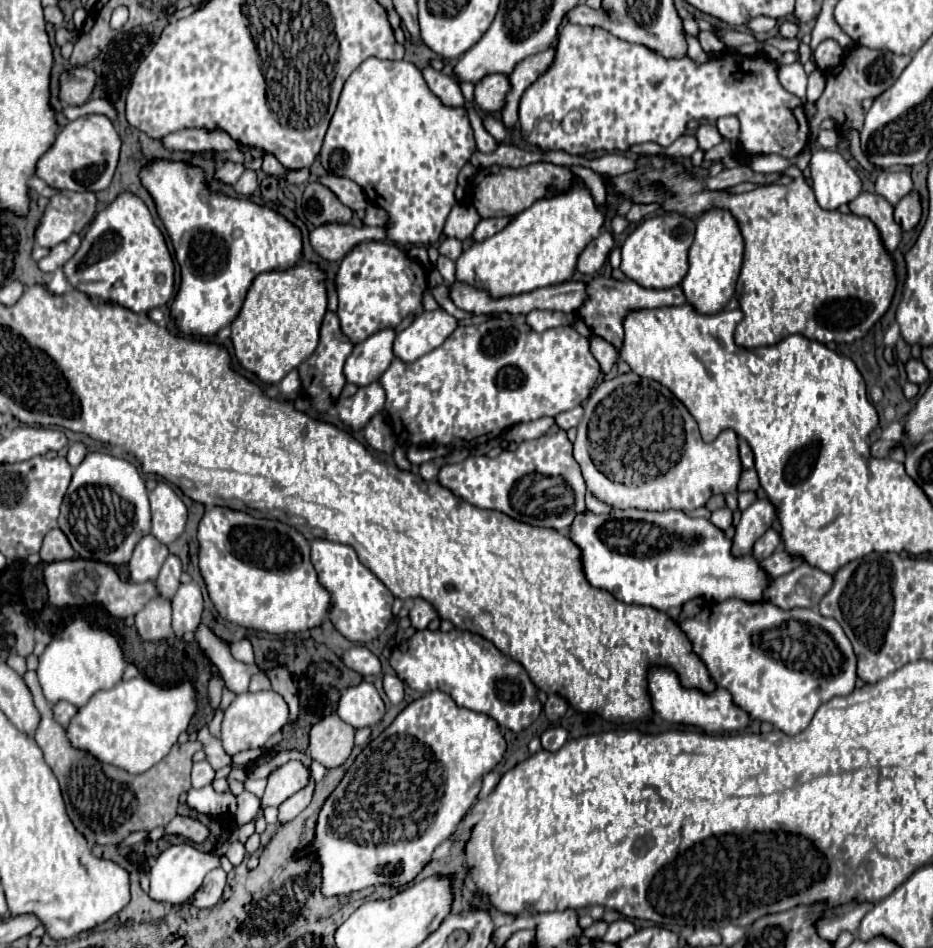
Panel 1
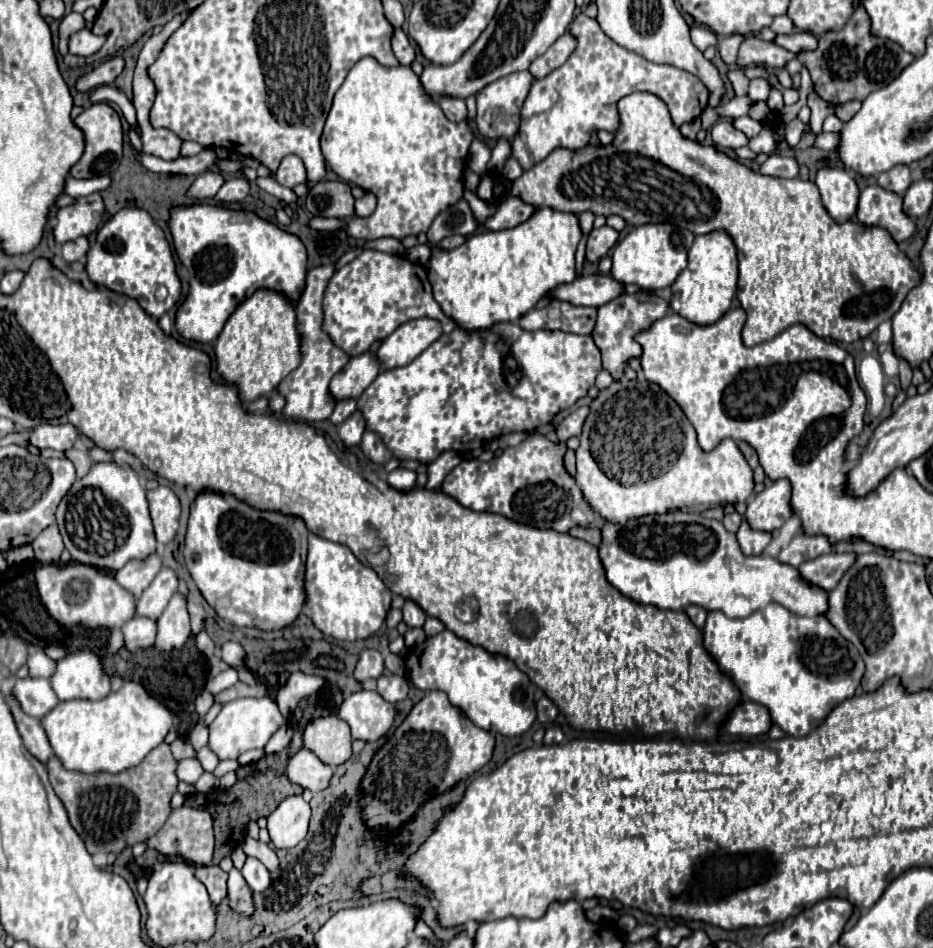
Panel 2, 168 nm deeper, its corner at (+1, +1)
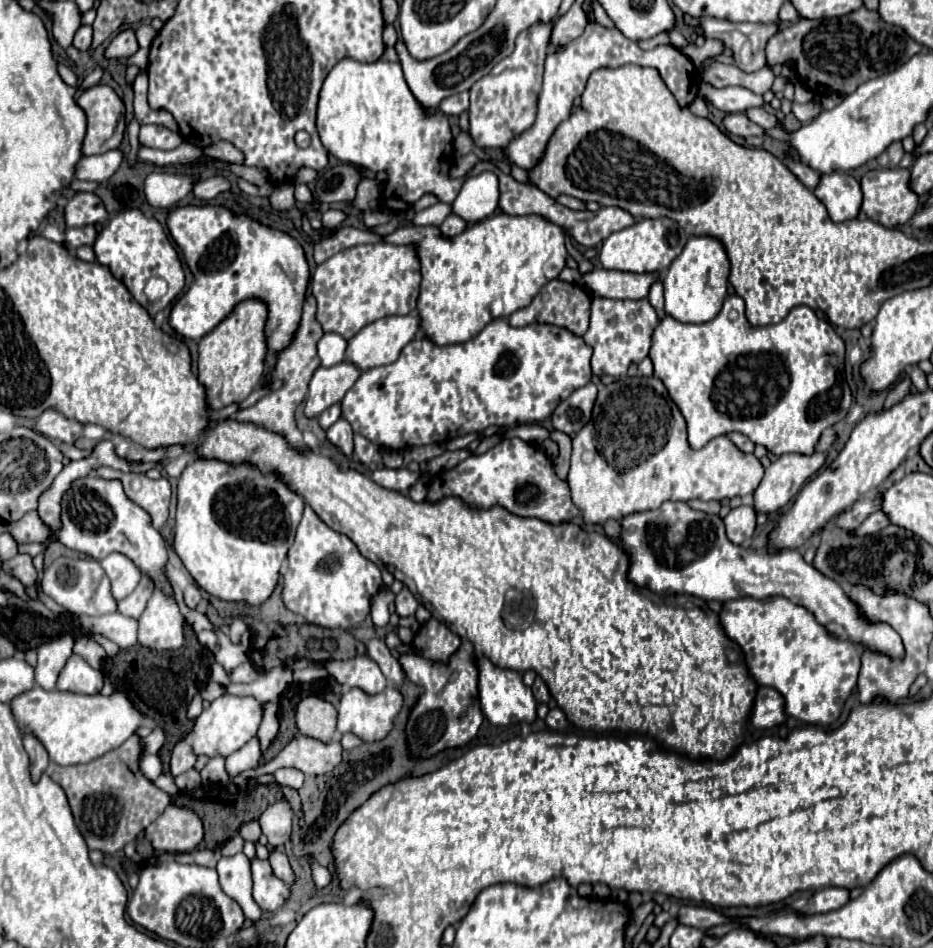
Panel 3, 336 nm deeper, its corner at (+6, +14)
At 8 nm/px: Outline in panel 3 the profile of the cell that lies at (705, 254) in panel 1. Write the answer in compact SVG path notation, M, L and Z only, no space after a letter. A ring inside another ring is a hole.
M709 236L689 238L683 252L669 266L663 288L665 288L665 312L679 322L709 322L719 314L719 308L727 294L729 260L723 244Z

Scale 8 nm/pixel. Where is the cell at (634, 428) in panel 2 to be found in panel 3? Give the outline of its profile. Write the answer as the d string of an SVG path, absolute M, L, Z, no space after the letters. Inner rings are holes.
M635 376L635 378L619 378L617 384L613 386L607 386L607 390L601 390L599 394L599 400L595 402L595 408L593 408L593 418L587 426L583 426L583 430L573 438L573 454L571 454L571 470L569 470L569 476L567 476L567 486L571 490L571 500L573 504L579 508L581 516L583 516L583 522L585 524L605 524L609 518L615 518L615 520L621 520L623 516L629 516L629 514L635 514L635 512L643 512L643 510L655 510L659 508L665 500L673 500L673 502L687 502L687 500L693 500L693 498L699 498L699 500L723 500L723 498L735 498L735 496L745 496L745 494L753 494L755 488L759 486L759 480L763 478L763 464L759 462L757 456L753 454L745 454L741 452L727 436L717 436L713 438L707 446L703 446L701 450L693 450L687 442L687 426L685 426L685 418L681 416L679 408L675 406L675 402L669 398L667 394L667 388L663 386L663 382L655 376L651 378L645 378L645 376Z

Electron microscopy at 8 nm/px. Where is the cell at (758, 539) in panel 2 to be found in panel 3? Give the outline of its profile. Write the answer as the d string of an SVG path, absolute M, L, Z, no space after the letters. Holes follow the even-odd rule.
M739 506L735 510L731 510L725 518L723 518L725 530L727 530L727 538L733 544L747 544L753 536L755 530L755 510L751 506Z

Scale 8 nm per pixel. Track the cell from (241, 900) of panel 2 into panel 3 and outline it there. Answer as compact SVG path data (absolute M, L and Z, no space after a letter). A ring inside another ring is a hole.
M239 852L235 856L223 856L217 862L217 874L219 874L219 884L221 884L223 892L241 906L247 920L251 920L251 922L259 920L263 912L251 896L251 862L249 862L249 858L243 852Z

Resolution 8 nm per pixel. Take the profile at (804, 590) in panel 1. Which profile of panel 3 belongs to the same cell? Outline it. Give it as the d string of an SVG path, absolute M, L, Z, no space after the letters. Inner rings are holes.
M877 510L877 512L873 512L873 514L855 530L855 534L875 534L875 532L879 532L881 528L885 528L887 524L889 524L887 514L881 512L881 510Z

